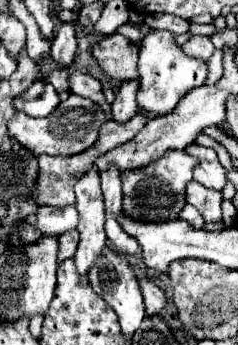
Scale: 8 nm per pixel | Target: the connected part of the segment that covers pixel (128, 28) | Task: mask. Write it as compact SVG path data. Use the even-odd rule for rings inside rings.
M129 23L122 25L116 32L122 34L132 41L142 40L144 38L144 35L142 34L140 26L138 24Z

